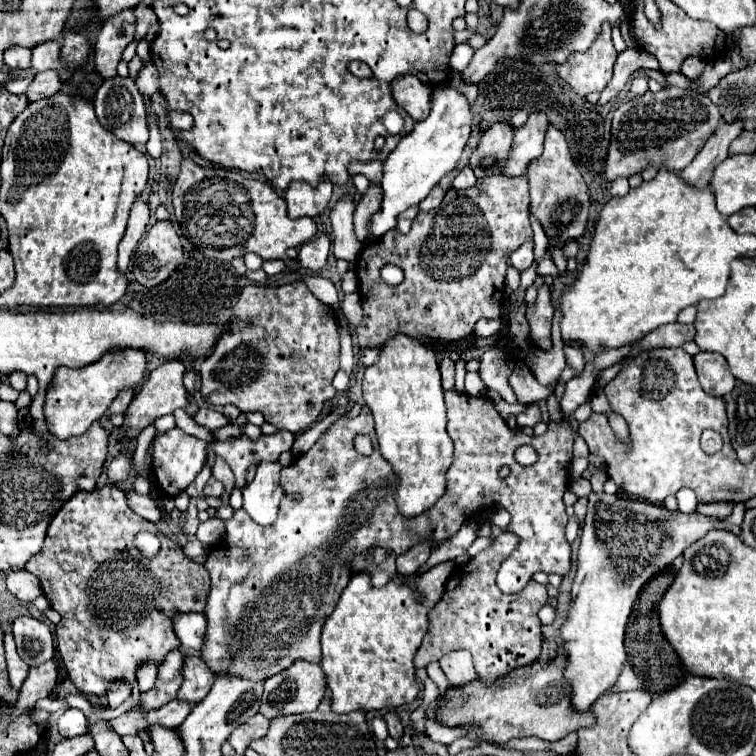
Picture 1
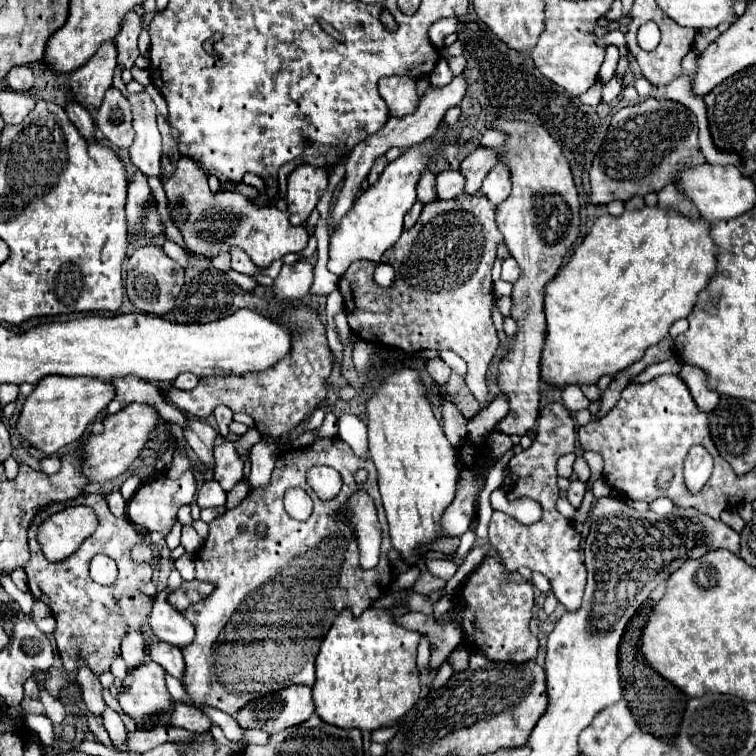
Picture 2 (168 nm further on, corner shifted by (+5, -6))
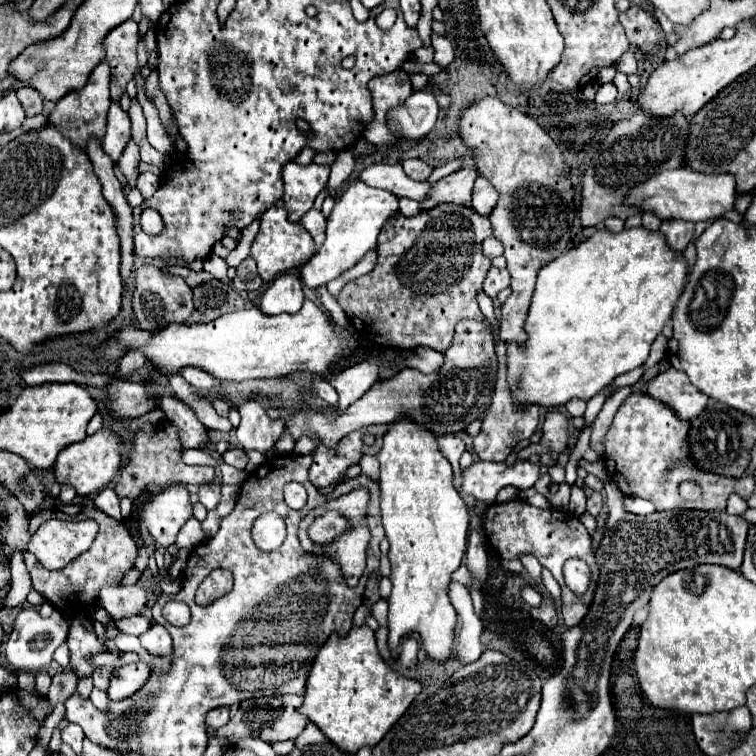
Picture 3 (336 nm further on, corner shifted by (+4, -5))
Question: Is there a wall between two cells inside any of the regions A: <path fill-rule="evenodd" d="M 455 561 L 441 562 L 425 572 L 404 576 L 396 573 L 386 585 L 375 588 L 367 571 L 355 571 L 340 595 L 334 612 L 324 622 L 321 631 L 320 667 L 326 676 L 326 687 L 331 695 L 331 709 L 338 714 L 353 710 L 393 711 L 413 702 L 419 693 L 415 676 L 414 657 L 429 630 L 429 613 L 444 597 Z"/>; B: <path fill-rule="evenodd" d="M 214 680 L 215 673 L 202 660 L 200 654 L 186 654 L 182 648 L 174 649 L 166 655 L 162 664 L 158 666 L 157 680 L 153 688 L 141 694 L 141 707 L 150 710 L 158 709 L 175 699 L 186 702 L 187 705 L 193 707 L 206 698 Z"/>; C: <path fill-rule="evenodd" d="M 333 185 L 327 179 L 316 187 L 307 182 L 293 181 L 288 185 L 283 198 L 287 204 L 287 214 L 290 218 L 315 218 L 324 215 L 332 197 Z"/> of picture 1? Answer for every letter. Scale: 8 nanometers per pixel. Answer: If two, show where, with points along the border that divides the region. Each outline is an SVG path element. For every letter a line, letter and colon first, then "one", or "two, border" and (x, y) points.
A: one
B: two, border (186, 654), (182, 662), (181, 674), (183, 679), (175, 694), (176, 698)
C: one

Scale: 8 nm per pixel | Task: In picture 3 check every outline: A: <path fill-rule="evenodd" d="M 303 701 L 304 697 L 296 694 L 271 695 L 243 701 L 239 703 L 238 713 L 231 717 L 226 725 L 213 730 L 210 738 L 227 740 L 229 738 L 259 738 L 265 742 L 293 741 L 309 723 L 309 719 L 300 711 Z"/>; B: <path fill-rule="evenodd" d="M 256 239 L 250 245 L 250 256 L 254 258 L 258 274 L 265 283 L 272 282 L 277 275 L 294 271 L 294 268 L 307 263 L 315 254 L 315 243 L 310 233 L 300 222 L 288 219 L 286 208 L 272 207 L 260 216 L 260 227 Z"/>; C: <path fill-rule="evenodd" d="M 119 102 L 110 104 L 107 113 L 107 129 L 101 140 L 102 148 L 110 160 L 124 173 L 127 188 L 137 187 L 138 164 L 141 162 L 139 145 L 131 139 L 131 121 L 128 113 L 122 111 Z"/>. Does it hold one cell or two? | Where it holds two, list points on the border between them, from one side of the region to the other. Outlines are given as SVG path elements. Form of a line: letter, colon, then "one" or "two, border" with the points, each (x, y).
A: one
B: one
C: two, border (131, 139), (118, 156), (117, 163)

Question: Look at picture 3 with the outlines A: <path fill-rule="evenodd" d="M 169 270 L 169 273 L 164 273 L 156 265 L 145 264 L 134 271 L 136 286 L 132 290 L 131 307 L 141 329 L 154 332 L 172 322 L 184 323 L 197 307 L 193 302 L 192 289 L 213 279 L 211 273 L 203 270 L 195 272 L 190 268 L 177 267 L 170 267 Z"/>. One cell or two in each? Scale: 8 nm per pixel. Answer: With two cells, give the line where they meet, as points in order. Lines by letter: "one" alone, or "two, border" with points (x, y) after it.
A: two, border (169, 273), (177, 274), (192, 288)

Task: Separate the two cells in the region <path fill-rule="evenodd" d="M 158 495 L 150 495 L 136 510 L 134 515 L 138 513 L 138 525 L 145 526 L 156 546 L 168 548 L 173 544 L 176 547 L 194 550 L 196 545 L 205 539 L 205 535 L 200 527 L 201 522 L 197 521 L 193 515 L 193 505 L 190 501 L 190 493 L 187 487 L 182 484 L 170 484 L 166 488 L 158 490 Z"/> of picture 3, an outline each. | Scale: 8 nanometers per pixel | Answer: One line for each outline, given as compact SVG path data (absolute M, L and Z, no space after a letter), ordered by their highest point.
M170 484L166 488L158 490L158 495L150 495L136 510L134 510L134 515L138 513L137 522L138 525L145 526L148 529L148 533L151 535L153 541L156 541L156 546L168 548L175 544L175 540L178 532L180 532L181 527L184 523L193 517L193 505L190 501L190 493L187 487L182 484Z
M190 517L190 519L184 523L175 540L175 545L178 549L185 547L186 549L194 550L194 547L205 539L200 524L201 522L197 521L194 517Z

